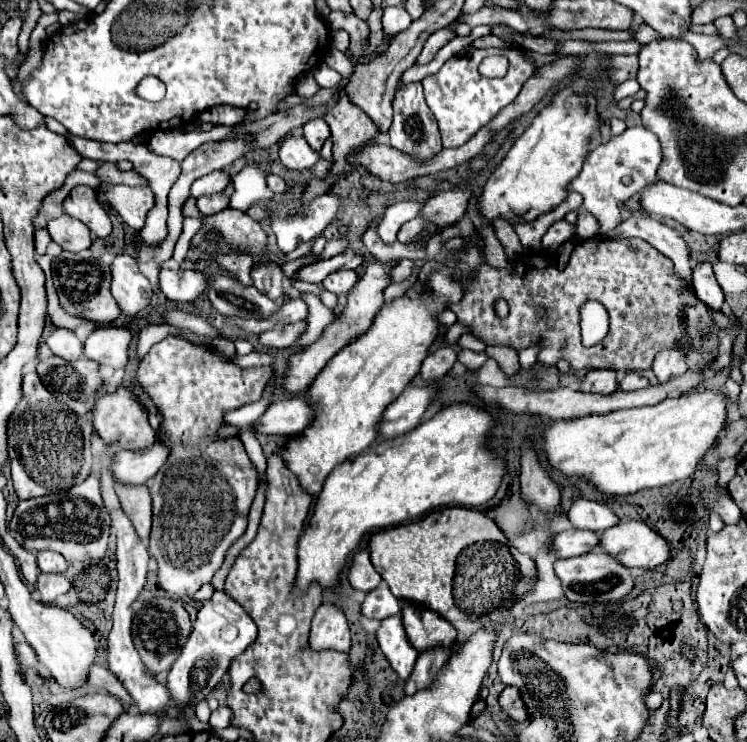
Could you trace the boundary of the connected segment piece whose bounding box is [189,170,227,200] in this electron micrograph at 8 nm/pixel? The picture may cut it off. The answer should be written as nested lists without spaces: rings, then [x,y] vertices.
[[[215,170],[215,172],[207,174],[207,176],[197,178],[197,180],[193,182],[193,186],[191,186],[191,192],[189,192],[189,194],[197,200],[197,198],[201,198],[201,196],[221,192],[225,186],[227,186],[227,182],[225,181],[224,171]]]

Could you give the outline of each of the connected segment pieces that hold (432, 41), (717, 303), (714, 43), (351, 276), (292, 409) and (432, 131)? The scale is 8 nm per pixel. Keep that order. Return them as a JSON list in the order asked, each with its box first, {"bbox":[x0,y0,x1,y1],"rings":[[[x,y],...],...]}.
[{"bbox":[417,28,455,64],"rings":[[[441,28],[441,30],[437,30],[435,34],[431,34],[429,40],[427,40],[427,44],[425,44],[425,48],[423,48],[423,52],[421,52],[421,56],[417,58],[417,64],[427,64],[427,62],[431,62],[433,56],[435,56],[449,40],[453,40],[453,38],[455,38],[455,32],[453,32],[451,28]]]},{"bbox":[693,264,725,310],"rings":[[[699,264],[693,268],[693,290],[695,296],[711,310],[721,310],[725,296],[721,286],[715,280],[711,264]]]},{"bbox":[677,32,727,58],"rings":[[[685,32],[685,36],[679,36],[677,40],[683,40],[683,42],[691,44],[701,58],[711,58],[717,50],[727,48],[727,44],[725,44],[725,40],[721,36],[705,36],[705,34]]]},{"bbox":[323,270,359,294],"rings":[[[339,270],[331,276],[327,276],[327,280],[323,280],[323,288],[327,288],[329,292],[335,292],[335,294],[347,294],[355,284],[357,284],[359,276],[355,270]]]},{"bbox":[253,398,311,436],"rings":[[[285,398],[279,402],[271,402],[265,414],[253,422],[253,430],[261,434],[281,434],[281,436],[297,436],[311,422],[311,408],[305,398]]]},{"bbox":[389,82,443,162],"rings":[[[413,82],[413,84],[407,84],[401,90],[397,90],[395,100],[393,100],[393,126],[389,130],[389,138],[391,138],[393,148],[401,150],[407,156],[413,156],[415,162],[431,160],[437,152],[441,152],[443,146],[441,146],[437,120],[431,114],[429,106],[425,104],[421,82]]]}]

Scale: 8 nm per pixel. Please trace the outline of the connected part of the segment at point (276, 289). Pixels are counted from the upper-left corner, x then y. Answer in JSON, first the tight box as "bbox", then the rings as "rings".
{"bbox":[251,264,283,302],"rings":[[[267,264],[251,270],[253,286],[259,288],[259,292],[265,292],[265,296],[271,296],[271,300],[283,302],[283,274],[279,266]]]}

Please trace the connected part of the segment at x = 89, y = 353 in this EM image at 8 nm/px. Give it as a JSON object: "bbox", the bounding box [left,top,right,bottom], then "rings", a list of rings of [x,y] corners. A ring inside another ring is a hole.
{"bbox":[85,326,133,368],"rings":[[[107,326],[95,330],[85,340],[85,356],[97,364],[109,364],[113,368],[125,368],[129,362],[129,344],[133,330],[129,326]]]}

